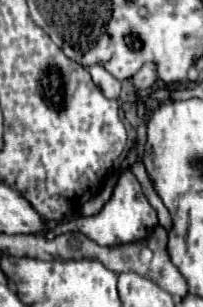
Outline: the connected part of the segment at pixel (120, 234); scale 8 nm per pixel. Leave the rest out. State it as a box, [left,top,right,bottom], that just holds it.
[48,172,158,246]

